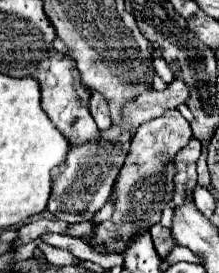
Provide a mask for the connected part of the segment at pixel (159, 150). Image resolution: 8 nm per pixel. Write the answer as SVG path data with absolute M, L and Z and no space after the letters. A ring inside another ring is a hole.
M166 109L164 115L146 121L138 127L136 137L132 139L130 153L126 157L126 163L116 179L114 189L118 191L118 207L114 207L114 215L118 215L118 227L112 227L114 223L100 223L96 229L96 235L92 241L88 241L94 249L102 253L120 253L122 243L114 239L114 231L120 231L120 235L128 235L130 231L142 227L150 229L154 223L160 221L160 211L170 205L172 193L174 193L174 155L178 149L182 149L188 141L192 139L190 135L190 125L188 121L180 115L178 109Z

